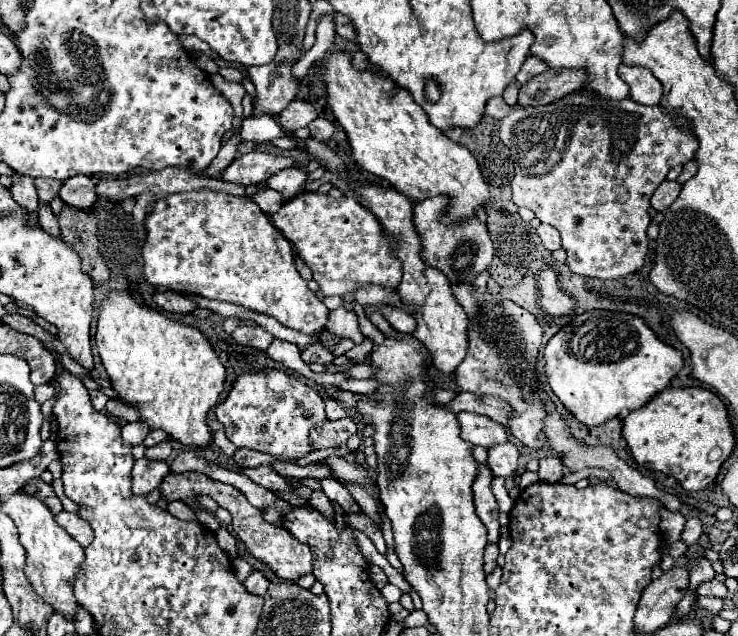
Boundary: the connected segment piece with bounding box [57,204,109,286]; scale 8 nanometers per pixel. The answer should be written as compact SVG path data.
M63 204L61 212L57 214L57 220L61 228L61 238L77 250L77 254L83 260L83 268L91 276L91 280L97 286L107 282L109 268L105 266L105 260L99 252L97 218L91 212Z

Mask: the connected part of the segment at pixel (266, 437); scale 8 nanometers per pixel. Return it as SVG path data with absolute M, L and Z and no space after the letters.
M275 368L237 376L225 402L215 408L215 416L225 424L225 432L235 446L291 458L311 454L315 448L309 442L309 432L313 426L327 422L323 396L293 374Z

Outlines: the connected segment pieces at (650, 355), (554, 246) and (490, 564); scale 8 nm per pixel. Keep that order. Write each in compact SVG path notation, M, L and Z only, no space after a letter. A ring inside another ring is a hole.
M589 310L575 316L549 340L543 356L545 376L551 390L557 394L563 406L587 426L599 426L605 420L619 416L623 410L637 410L655 394L665 390L671 378L683 368L683 354L677 348L661 342L641 316L611 310Z
M541 224L537 228L537 234L539 234L539 238L541 238L541 242L543 242L543 246L547 250L553 252L553 250L559 250L561 248L561 236L559 236L557 228L553 228L549 224Z
M487 544L485 548L485 572L487 574L497 566L497 556L499 556L499 544Z

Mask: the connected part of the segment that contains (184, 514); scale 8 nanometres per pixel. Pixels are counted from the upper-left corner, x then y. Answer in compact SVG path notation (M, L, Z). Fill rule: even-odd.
M169 502L167 510L169 510L175 518L181 518L181 520L197 520L197 518L195 518L195 512L193 512L187 504L183 504L183 502Z

